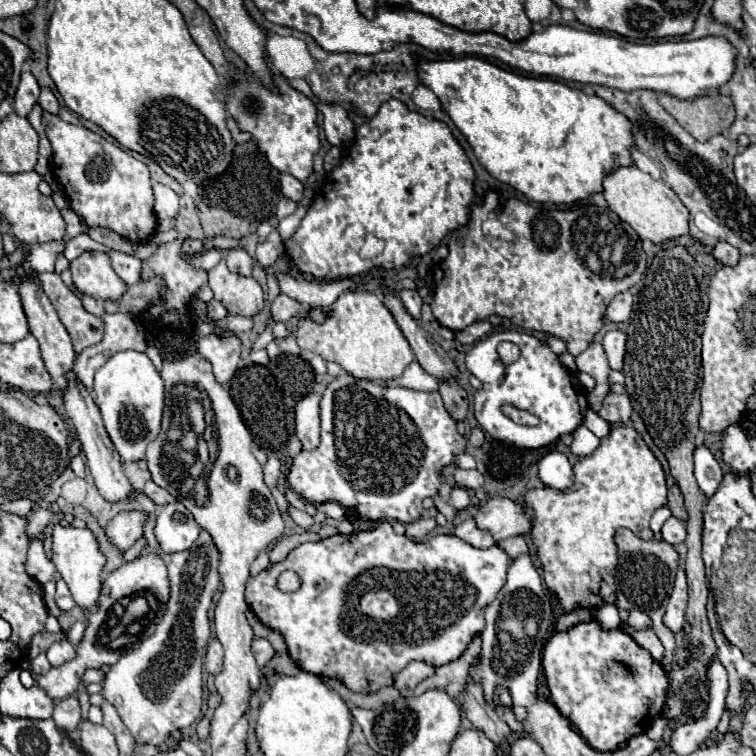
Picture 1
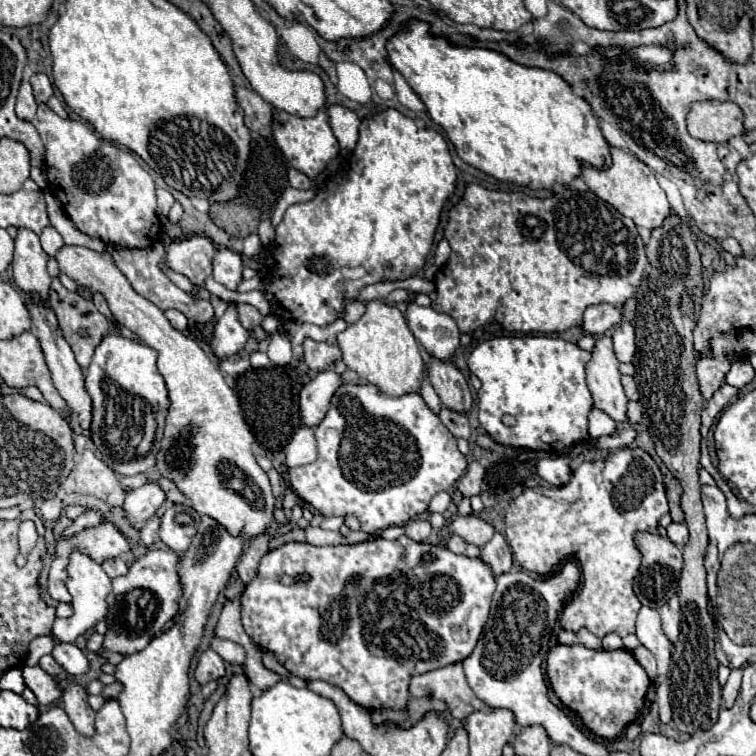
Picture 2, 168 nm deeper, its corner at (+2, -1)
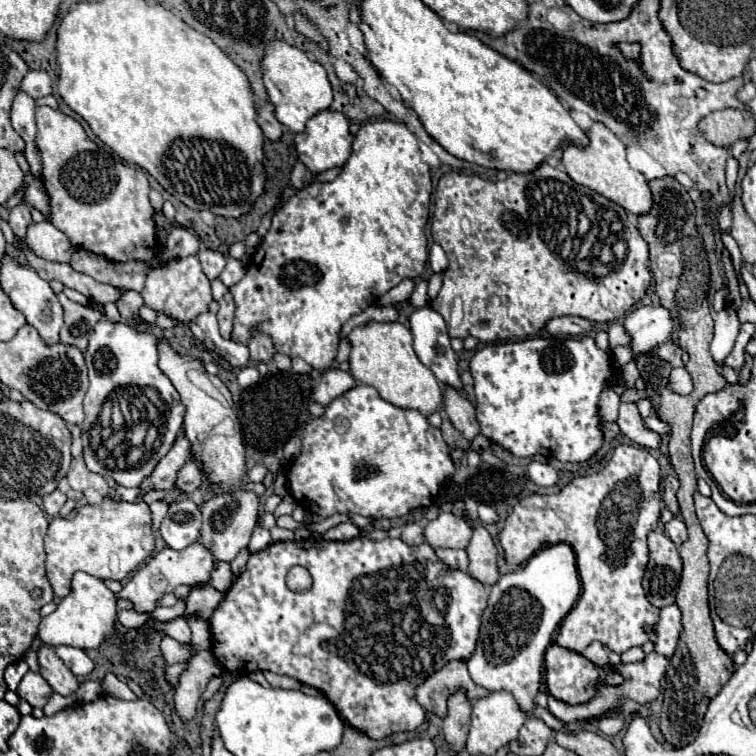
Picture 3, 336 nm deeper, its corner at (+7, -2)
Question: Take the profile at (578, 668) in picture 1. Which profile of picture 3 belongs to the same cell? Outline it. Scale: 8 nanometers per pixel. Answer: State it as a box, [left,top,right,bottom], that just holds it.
[545,643,623,705]

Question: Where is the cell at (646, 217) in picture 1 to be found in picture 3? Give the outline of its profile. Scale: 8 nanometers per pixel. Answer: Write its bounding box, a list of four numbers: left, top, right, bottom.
[561,123,653,215]

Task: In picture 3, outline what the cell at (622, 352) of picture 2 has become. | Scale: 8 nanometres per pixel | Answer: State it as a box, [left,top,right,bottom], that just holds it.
[623,303,675,355]

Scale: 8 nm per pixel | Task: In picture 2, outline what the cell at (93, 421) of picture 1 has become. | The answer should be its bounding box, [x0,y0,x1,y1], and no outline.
[26,296,92,438]

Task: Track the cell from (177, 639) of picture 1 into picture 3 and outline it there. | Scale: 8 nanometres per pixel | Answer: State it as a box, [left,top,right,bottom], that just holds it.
[199,489,259,561]

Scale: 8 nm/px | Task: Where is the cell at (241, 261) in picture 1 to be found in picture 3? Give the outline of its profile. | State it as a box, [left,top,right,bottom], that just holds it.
[197,249,225,279]

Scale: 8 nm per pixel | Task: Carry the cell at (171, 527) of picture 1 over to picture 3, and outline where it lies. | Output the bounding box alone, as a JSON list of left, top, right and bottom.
[159,501,201,549]

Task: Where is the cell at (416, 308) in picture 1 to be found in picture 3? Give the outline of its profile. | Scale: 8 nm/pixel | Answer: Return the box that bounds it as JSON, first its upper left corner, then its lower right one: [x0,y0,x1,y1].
[409,307,463,391]

